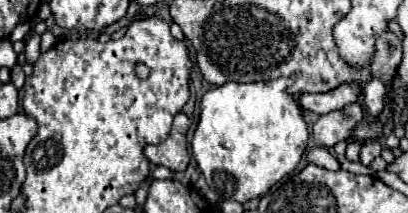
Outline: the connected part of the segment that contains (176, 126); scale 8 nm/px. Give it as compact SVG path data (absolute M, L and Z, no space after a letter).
M185 113L175 115L169 137L163 143L147 145L145 157L153 165L163 165L171 171L185 171L189 165L189 151L187 151L187 139L185 139L189 125L191 121Z

